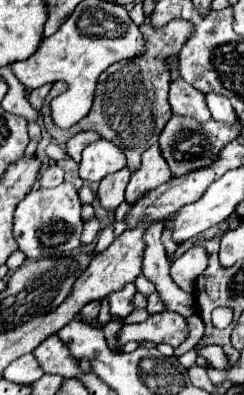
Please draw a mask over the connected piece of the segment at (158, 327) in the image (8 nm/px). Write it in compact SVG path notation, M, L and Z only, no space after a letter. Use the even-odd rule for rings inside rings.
M155 313L149 315L143 323L123 325L117 333L117 341L123 347L129 341L153 341L153 343L169 343L171 347L179 347L189 335L187 319L179 313Z

